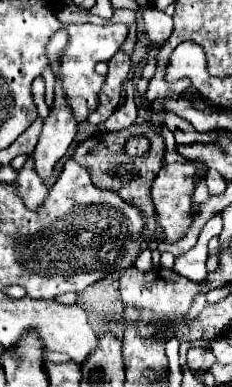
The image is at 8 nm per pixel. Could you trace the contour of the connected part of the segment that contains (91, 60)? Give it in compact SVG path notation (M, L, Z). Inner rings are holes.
M84 23L84 25L66 25L68 33L70 33L70 45L64 51L62 57L62 69L60 69L60 77L64 77L66 83L66 93L70 97L70 105L76 113L78 123L84 123L88 113L98 105L98 91L104 83L104 77L98 75L94 71L96 63L100 61L108 61L126 41L128 35L128 27L124 24L113 24L107 26L98 26L92 23Z

